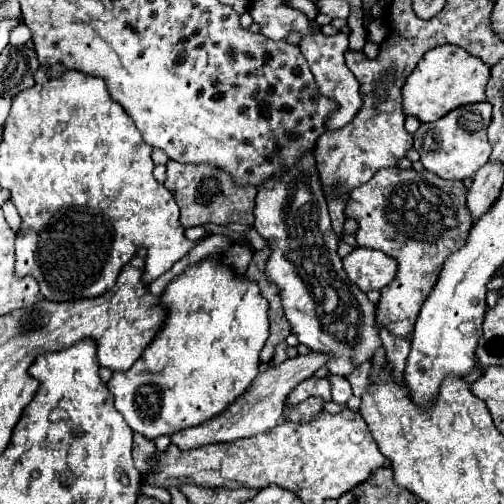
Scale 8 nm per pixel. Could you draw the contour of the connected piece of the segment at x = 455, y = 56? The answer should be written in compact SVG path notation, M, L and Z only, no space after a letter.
M440 45L428 51L420 59L412 75L406 79L406 87L402 89L404 111L406 115L418 117L422 123L438 121L442 115L450 113L456 107L486 101L488 79L490 67L486 67L486 63L482 63L480 57L470 55L466 49L458 45Z

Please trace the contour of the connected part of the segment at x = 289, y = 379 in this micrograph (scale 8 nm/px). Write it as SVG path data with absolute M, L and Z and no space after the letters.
M310 353L310 355L296 355L278 367L268 367L264 373L258 373L254 383L246 389L246 393L242 393L230 405L228 411L224 411L222 415L218 415L202 425L176 431L172 435L172 443L180 449L196 449L196 447L202 447L208 443L222 443L222 441L252 437L256 433L264 433L264 431L276 427L282 417L282 407L286 403L286 395L296 387L296 383L314 375L314 371L322 365L324 365L324 359L320 359L320 355Z

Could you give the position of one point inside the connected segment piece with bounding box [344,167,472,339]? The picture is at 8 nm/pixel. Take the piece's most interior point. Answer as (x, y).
(412, 216)

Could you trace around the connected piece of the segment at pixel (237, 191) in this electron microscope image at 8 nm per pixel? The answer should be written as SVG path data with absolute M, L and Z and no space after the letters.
M168 161L168 177L164 187L174 195L178 207L180 207L180 223L182 227L196 227L214 223L220 227L226 227L230 223L254 223L254 199L256 189L254 187L236 187L224 171L216 171L216 167L200 165L200 167L188 167L176 161Z

